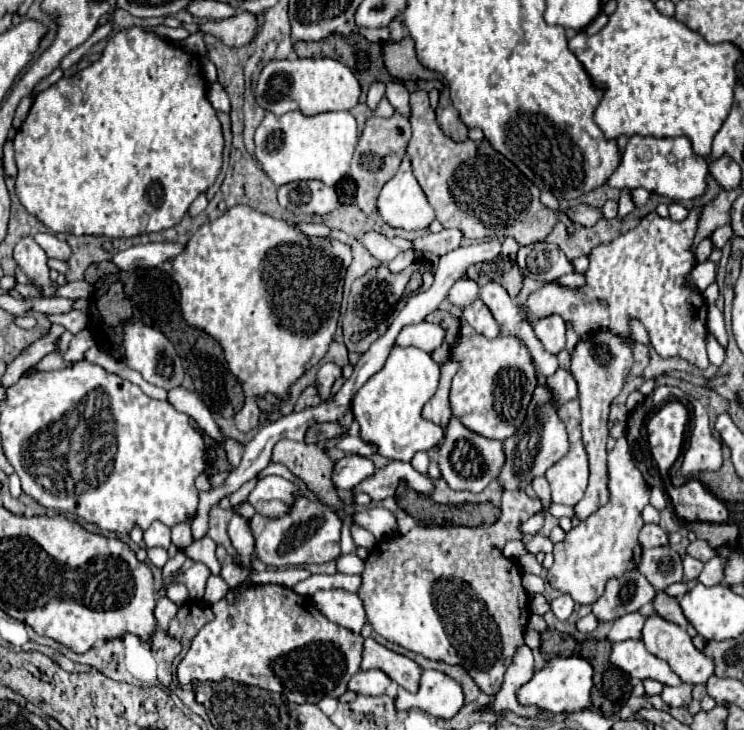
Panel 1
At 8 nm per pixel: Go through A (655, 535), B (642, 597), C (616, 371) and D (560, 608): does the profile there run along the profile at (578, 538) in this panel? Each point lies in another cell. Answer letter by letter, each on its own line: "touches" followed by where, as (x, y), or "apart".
A: touches (638, 539)
B: touches (611, 578)
C: touches (608, 489)
D: touches (569, 597)

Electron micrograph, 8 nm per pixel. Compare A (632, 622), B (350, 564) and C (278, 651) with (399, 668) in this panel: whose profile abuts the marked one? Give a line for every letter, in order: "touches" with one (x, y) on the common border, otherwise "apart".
A: apart
B: apart
C: touches (361, 653)

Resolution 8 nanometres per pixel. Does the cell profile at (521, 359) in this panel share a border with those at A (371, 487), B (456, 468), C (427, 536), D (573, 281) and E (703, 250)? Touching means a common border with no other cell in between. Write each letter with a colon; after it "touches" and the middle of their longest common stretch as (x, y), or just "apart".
A: apart
B: touches (474, 431)
C: apart
D: apart
E: apart

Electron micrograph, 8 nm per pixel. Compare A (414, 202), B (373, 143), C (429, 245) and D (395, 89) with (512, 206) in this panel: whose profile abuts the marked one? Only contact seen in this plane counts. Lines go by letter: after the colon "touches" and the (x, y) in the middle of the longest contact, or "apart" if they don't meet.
A: touches (420, 187)
B: touches (410, 137)
C: touches (456, 228)
D: touches (409, 105)

